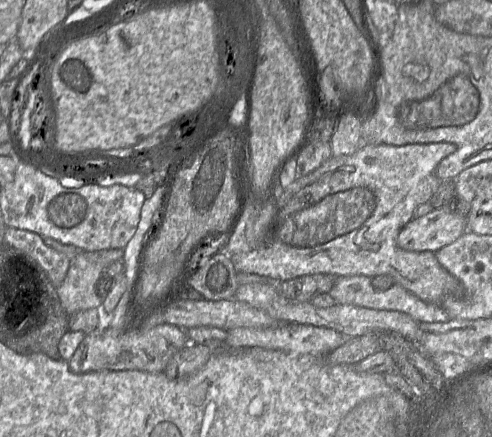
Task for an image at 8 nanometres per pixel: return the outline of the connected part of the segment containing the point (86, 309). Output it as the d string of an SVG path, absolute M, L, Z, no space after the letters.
M111 249L94 252L84 252L74 260L70 260L70 267L62 284L56 288L61 306L65 313L97 313L99 321L104 318L104 302L97 295L97 285L109 282L109 290L119 293L120 299L126 291L126 275L123 265L123 250Z

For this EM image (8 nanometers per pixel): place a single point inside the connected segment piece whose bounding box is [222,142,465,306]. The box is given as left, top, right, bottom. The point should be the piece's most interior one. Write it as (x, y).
(341, 220)

